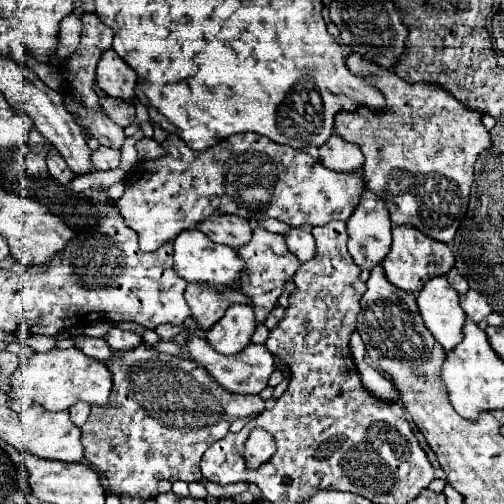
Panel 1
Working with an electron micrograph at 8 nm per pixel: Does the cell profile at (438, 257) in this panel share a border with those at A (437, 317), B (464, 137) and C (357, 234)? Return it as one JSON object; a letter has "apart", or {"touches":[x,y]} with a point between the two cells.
{"A":{"touches":[428,279]},"B":{"touches":[423,233]},"C":{"touches":[389,246]}}

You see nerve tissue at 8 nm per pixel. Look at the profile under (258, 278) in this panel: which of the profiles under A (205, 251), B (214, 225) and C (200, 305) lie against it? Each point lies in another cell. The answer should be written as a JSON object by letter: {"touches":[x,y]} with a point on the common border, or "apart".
{"A":{"touches":[242,267]},"B":{"touches":[248,241]},"C":{"touches":[243,294]}}

